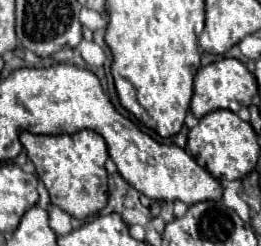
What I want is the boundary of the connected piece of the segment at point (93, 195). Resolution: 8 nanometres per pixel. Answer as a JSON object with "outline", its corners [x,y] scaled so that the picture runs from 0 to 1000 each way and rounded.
{"outline":[[[341,524],[280,549],[134,549],[80,541],[80,581],[126,654],[142,711],[188,776],[195,825],[287,890],[333,890],[410,833],[410,589],[402,565]]]}

